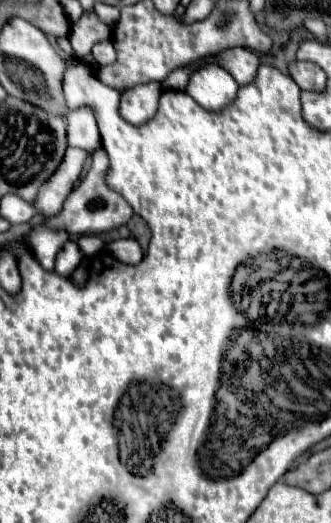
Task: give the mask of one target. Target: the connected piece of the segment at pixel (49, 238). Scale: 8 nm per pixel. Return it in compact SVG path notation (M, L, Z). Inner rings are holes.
M39 224L37 230L29 234L29 248L45 270L53 270L55 256L67 240L69 240L69 234L65 230L51 230L49 226Z

